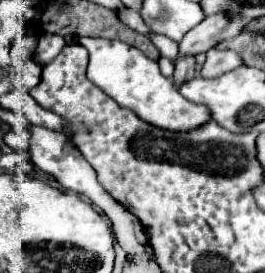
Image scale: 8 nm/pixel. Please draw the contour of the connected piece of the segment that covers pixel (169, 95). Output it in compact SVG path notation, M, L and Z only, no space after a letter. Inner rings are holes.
M81 37L79 43L89 51L87 77L99 89L103 89L111 99L115 99L121 107L129 107L145 123L159 129L185 133L203 127L211 119L211 111L205 105L195 105L187 101L177 91L175 83L161 75L157 61L151 61L139 49L123 41L105 41L105 39L87 39L87 37Z

